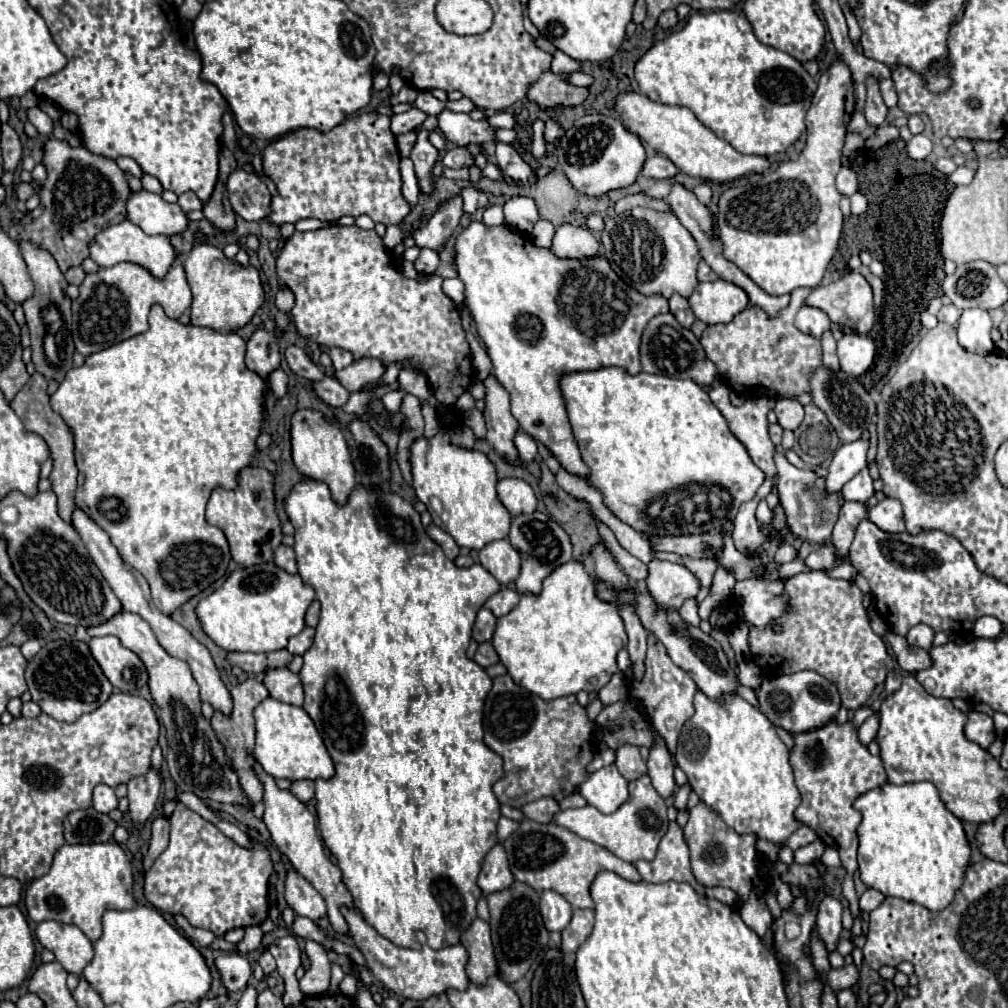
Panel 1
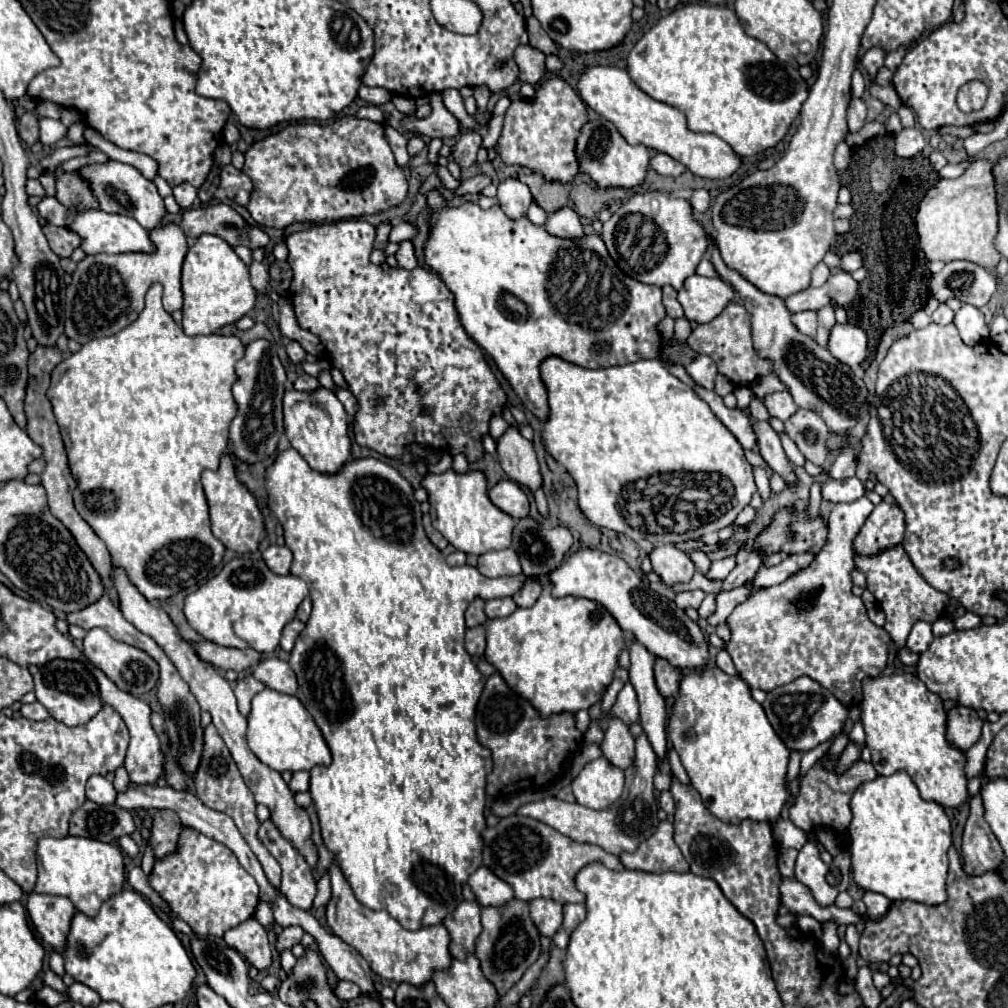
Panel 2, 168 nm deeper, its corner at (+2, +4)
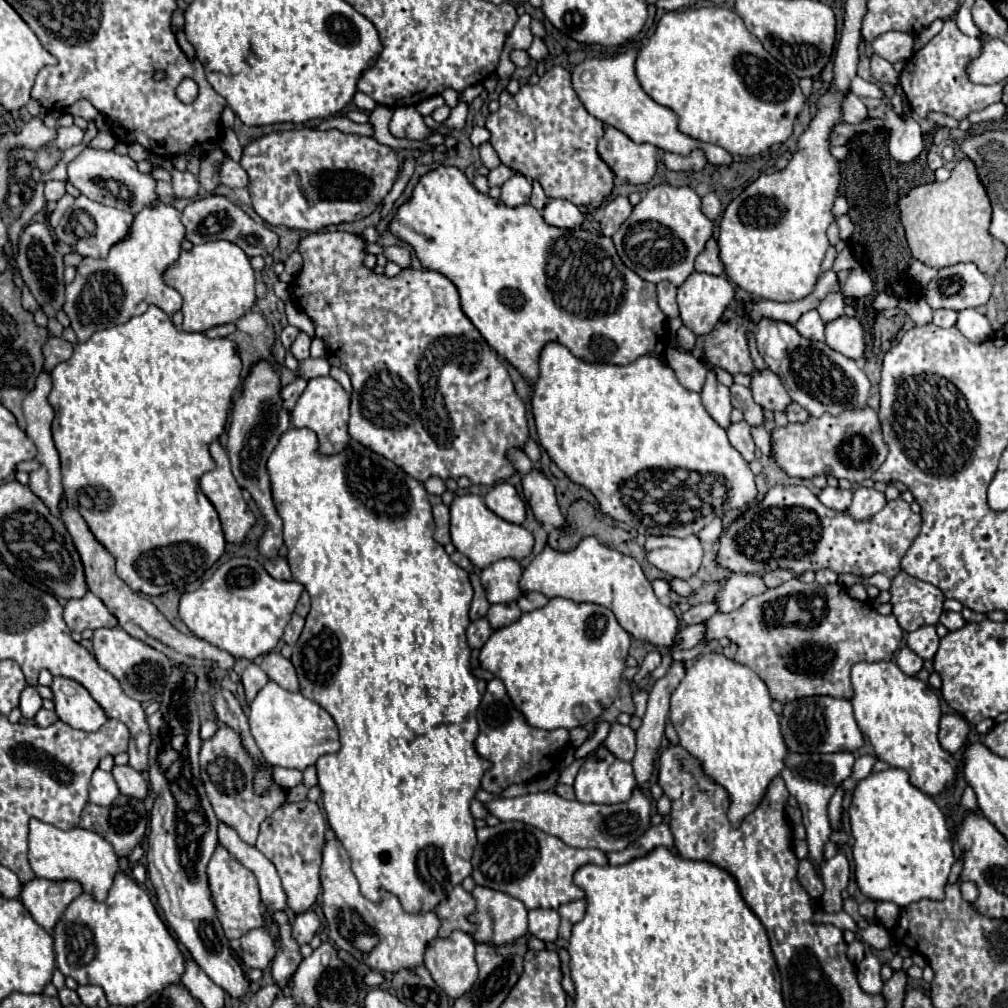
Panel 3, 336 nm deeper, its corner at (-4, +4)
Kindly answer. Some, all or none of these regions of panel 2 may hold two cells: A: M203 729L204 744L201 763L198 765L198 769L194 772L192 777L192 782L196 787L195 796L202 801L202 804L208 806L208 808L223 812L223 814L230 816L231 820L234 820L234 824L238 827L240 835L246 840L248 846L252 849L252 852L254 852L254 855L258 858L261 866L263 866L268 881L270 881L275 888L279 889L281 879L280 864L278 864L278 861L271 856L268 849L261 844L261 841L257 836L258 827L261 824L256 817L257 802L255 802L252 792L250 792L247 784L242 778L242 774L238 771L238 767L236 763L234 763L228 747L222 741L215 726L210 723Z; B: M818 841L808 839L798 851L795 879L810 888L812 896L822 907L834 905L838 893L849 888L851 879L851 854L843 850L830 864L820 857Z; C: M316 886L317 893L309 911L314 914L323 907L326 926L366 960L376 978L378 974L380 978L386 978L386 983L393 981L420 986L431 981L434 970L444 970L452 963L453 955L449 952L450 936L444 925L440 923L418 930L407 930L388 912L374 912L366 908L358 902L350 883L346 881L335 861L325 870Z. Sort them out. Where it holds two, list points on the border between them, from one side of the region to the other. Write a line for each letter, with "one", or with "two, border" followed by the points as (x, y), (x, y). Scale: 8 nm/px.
A: one
B: one
C: two, border (327, 869), (331, 894), (325, 907)

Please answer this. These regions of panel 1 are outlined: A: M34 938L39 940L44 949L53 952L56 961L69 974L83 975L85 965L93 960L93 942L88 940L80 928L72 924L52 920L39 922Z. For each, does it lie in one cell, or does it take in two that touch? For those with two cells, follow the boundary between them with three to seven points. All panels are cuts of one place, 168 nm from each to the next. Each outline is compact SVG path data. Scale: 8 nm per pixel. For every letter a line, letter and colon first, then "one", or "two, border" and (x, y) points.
A: one

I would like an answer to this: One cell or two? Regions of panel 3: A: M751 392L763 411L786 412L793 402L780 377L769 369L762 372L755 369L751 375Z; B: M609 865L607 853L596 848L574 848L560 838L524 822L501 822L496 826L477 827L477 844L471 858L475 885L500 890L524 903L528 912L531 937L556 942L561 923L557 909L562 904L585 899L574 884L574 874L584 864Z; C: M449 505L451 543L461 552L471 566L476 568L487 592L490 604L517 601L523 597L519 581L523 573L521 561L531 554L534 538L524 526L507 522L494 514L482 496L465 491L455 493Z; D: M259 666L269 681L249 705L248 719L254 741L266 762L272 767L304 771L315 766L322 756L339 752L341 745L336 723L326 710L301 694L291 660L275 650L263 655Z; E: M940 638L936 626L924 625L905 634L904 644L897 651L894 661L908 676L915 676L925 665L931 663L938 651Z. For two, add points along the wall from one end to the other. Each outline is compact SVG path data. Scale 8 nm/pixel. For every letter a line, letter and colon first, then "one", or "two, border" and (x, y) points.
A: one
B: two, border (556, 910), (550, 907), (536, 907), (529, 911)
C: two, border (520, 561), (514, 557), (502, 557), (478, 570)
D: two, border (269, 680), (272, 679), (281, 687), (290, 691), (299, 691)
E: two, border (904, 644), (908, 645), (924, 663)

